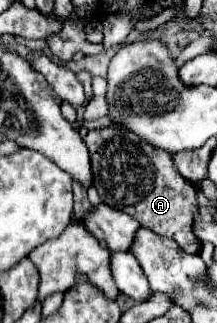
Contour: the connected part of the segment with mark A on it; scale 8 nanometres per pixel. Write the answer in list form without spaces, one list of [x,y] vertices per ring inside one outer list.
[[[121,124],[97,130],[81,128],[79,132],[91,154],[93,184],[103,204],[133,216],[143,228],[149,228],[159,236],[173,240],[197,240],[191,228],[193,214],[199,210],[197,190],[177,172],[169,152],[153,148]]]

